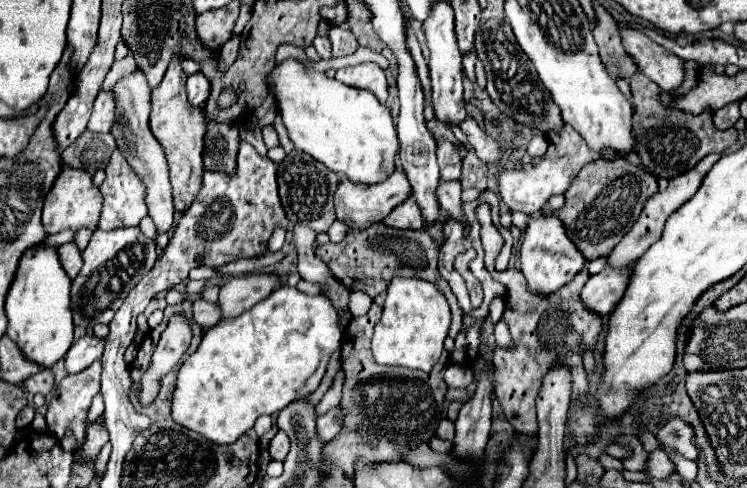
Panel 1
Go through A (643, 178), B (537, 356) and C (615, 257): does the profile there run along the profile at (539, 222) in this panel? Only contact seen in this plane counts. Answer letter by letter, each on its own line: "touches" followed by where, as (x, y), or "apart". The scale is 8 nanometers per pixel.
A: touches (569, 236)
B: touches (555, 290)
C: apart

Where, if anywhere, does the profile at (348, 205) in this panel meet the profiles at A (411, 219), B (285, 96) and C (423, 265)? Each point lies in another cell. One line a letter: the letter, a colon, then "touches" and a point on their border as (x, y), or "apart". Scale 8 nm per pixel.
A: touches (397, 206)
B: touches (366, 183)
C: touches (365, 227)

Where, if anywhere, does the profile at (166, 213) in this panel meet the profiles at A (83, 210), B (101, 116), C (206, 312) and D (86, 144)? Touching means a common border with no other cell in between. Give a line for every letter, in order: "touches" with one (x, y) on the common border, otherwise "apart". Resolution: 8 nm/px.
A: apart
B: touches (115, 108)
C: apart
D: touches (114, 138)

